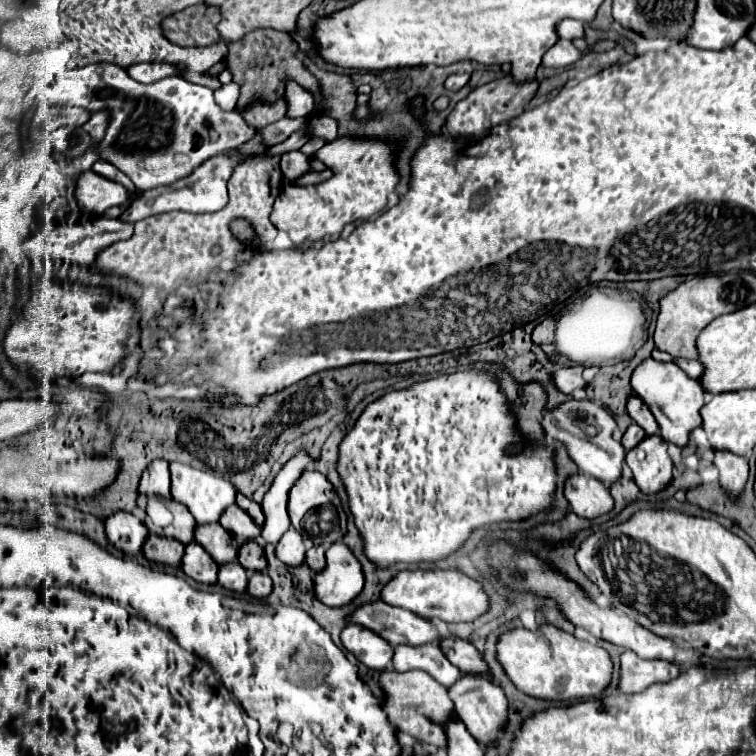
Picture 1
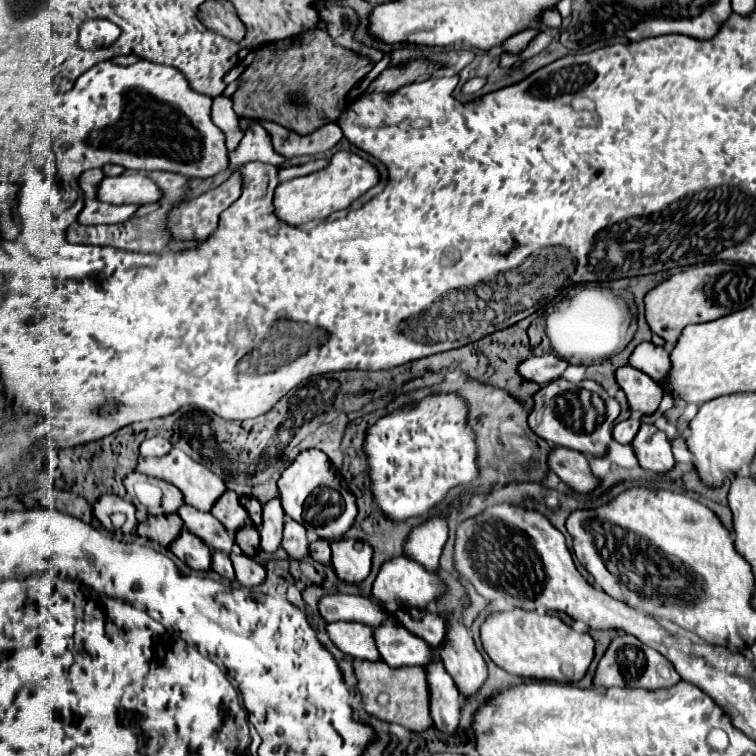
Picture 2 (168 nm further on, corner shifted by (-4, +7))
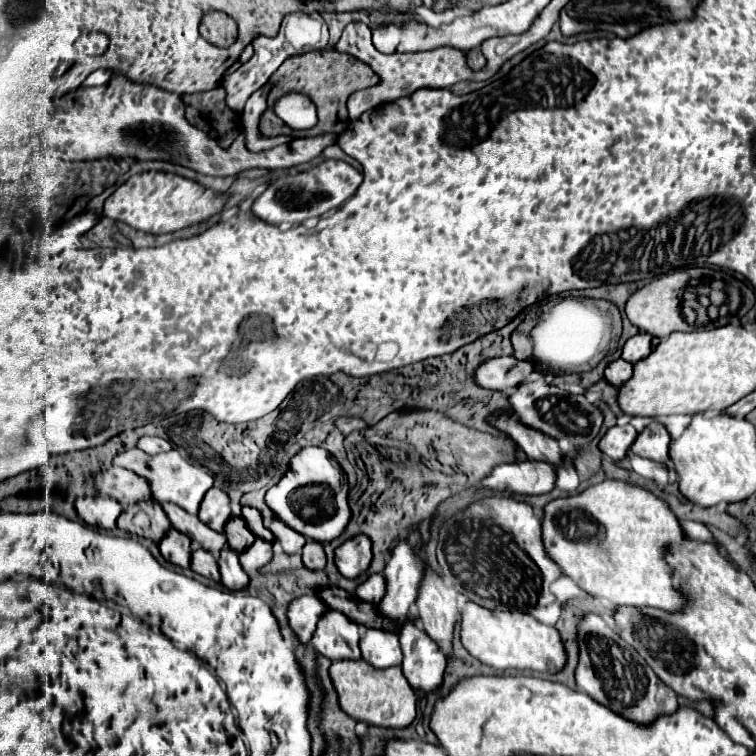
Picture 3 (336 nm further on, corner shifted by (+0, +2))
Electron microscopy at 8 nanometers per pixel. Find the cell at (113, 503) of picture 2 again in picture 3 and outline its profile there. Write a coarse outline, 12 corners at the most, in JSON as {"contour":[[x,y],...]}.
{"contour":[[110,497],[76,501],[80,519],[106,531],[116,529],[122,513]]}

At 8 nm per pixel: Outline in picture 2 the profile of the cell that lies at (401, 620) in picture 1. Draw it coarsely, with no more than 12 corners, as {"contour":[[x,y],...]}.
{"contour":[[350,594],[324,596],[326,622],[380,626],[390,614],[378,602]]}

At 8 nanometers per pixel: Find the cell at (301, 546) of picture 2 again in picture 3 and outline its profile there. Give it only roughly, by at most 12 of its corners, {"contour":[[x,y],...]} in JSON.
{"contour":[[278,519],[270,525],[288,555],[300,553],[306,537]]}

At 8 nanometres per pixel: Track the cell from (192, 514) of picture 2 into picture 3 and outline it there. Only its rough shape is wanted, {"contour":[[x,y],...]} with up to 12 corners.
{"contour":[[164,503],[172,527],[220,557],[226,537],[178,505]]}

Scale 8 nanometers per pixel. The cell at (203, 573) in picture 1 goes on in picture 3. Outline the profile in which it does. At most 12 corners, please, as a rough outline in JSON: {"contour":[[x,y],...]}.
{"contour":[[170,529],[160,541],[160,553],[172,565],[186,569],[192,543]]}

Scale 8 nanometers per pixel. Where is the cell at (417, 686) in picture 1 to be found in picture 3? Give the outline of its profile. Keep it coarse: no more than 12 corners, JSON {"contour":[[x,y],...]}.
{"contour":[[330,667],[344,713],[404,729],[416,693],[400,667]]}

